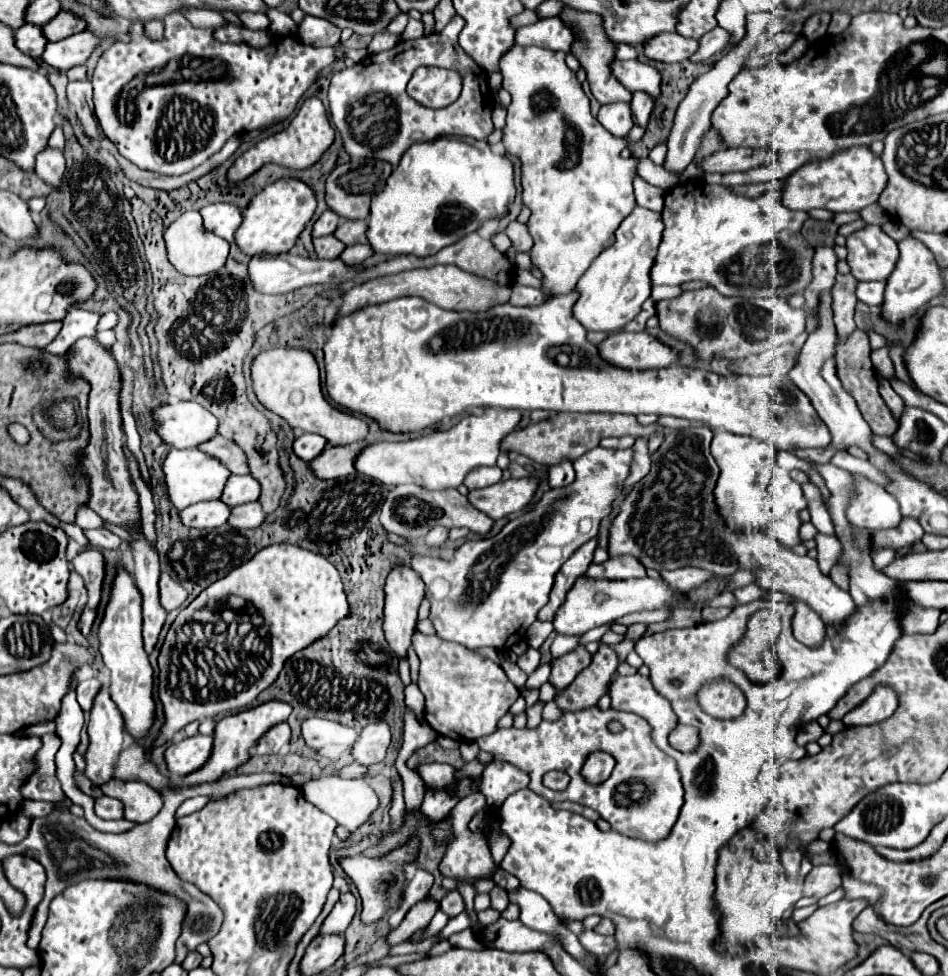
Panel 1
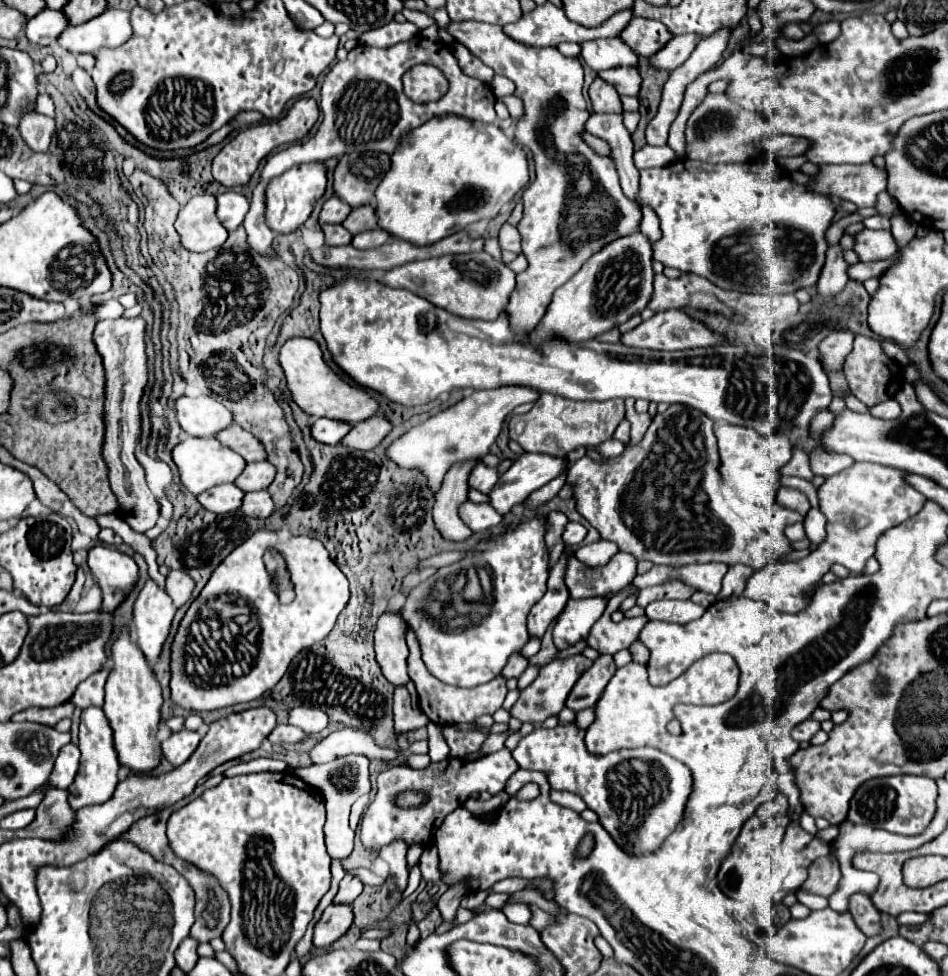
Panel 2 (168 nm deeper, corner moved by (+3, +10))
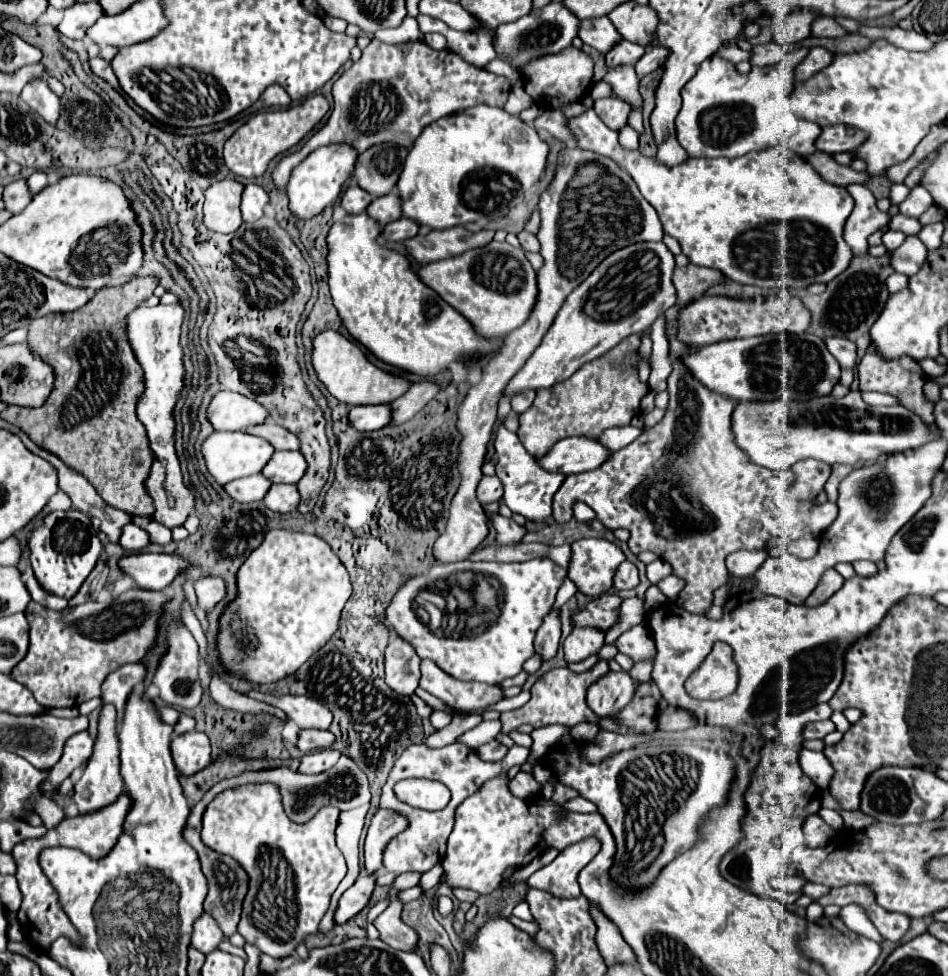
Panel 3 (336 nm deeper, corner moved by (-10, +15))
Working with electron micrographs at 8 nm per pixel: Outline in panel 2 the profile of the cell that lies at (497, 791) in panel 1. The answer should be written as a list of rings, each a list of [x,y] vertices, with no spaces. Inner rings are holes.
[[[507,748],[481,756],[479,760],[461,760],[461,758],[447,758],[441,764],[431,762],[423,770],[413,770],[407,764],[393,766],[379,774],[377,778],[377,796],[369,804],[367,812],[361,820],[361,842],[369,850],[377,850],[395,838],[405,838],[407,844],[419,842],[421,846],[431,846],[437,828],[445,820],[447,814],[451,814],[455,808],[463,806],[465,800],[471,794],[489,792],[491,796],[499,794],[505,788],[505,782],[519,770],[519,764],[513,760],[511,752]],[[421,784],[421,786],[419,786]],[[401,792],[423,792],[427,794],[427,802],[423,802],[417,808],[399,808],[395,804],[397,794]]]

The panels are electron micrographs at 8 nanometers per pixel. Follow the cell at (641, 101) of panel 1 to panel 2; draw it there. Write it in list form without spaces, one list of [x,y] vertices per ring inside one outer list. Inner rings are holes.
[[[613,68],[613,70],[605,70],[605,74],[599,76],[611,82],[621,96],[637,96],[643,82],[637,68]]]

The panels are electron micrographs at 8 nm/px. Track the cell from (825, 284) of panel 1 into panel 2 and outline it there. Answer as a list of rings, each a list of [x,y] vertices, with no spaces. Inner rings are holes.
[[[853,213],[842,218],[838,222],[831,224],[831,226],[829,226],[829,230],[827,230],[827,244],[829,244],[829,246],[835,246],[835,244],[837,244],[837,240],[840,240],[846,227],[850,224],[861,223],[863,219],[864,217],[861,215]]]

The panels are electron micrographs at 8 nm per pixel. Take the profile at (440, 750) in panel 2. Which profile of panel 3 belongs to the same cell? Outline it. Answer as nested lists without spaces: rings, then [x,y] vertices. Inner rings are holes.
[[[482,721],[480,725],[476,725],[472,731],[466,731],[460,741],[470,745],[472,749],[478,749],[484,743],[494,741],[494,737],[500,733],[500,721]]]

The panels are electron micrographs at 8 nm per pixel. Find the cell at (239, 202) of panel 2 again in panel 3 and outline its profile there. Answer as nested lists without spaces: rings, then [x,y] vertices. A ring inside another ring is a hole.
[[[248,183],[244,193],[242,193],[242,217],[246,223],[258,221],[264,215],[264,207],[268,203],[268,193],[256,185],[256,183]]]

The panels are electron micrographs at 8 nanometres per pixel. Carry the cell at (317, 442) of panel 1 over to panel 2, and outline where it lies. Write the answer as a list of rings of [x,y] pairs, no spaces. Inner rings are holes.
[[[317,418],[317,422],[311,424],[311,436],[321,444],[337,444],[347,432],[349,432],[349,426],[337,420]]]

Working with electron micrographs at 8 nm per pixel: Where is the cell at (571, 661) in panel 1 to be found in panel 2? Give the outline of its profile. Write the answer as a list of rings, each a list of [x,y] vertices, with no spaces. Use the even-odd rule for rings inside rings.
[[[583,654],[577,656],[569,656],[569,658],[557,658],[553,662],[549,662],[547,666],[541,668],[539,676],[521,692],[519,700],[515,702],[515,706],[511,708],[511,716],[517,716],[521,722],[533,722],[533,724],[543,724],[549,716],[559,714],[561,708],[565,706],[565,698],[571,692],[573,684],[577,682],[577,678],[591,666],[591,660],[585,658]]]

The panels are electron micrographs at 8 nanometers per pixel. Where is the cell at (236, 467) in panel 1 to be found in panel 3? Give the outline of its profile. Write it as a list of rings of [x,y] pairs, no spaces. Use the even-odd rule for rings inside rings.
[[[266,421],[262,425],[254,425],[254,427],[248,429],[248,433],[254,433],[258,437],[264,437],[278,451],[282,451],[282,449],[300,449],[300,439],[294,433],[290,433],[288,429],[272,423],[272,421]]]

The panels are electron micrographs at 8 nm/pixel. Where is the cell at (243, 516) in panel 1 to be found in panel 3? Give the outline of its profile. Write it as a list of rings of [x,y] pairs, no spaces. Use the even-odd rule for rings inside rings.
[[[272,485],[264,497],[264,505],[276,513],[296,511],[300,503],[300,493],[296,485]]]

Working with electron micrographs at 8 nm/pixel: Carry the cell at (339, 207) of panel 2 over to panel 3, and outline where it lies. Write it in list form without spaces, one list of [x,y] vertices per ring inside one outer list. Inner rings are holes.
[[[358,185],[348,187],[340,199],[340,205],[346,213],[362,213],[370,203],[372,203],[372,195],[360,189]]]

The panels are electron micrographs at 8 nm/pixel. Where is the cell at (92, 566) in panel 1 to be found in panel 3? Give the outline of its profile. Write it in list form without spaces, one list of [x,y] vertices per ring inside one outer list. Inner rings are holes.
[[[138,553],[128,555],[120,561],[120,567],[126,575],[136,579],[140,589],[162,591],[172,585],[172,581],[190,567],[190,561],[182,555],[166,553]]]

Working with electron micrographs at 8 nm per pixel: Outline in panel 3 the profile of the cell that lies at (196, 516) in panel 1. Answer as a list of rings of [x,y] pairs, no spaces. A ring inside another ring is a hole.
[[[258,473],[258,475],[250,475],[250,477],[242,477],[242,479],[234,479],[230,483],[224,485],[226,493],[242,503],[252,503],[252,501],[262,501],[264,495],[270,489],[270,481]]]

